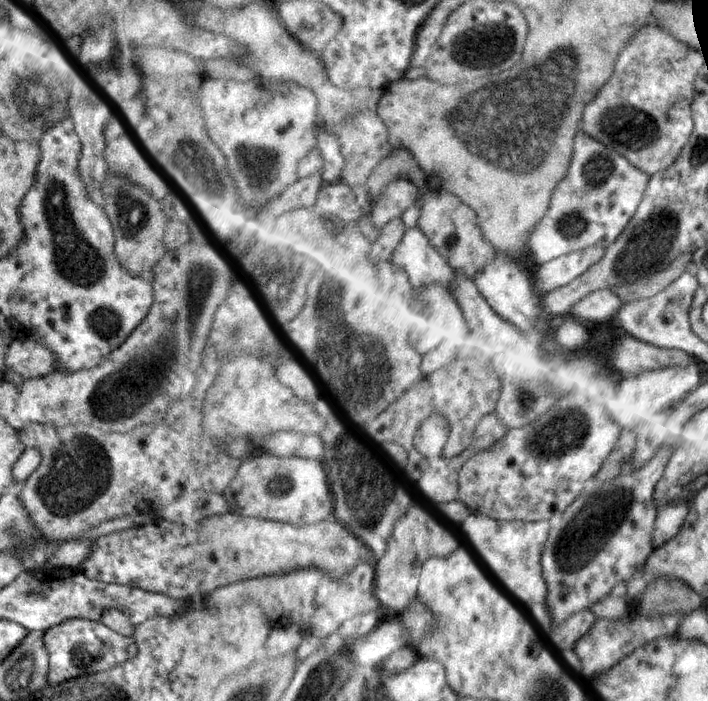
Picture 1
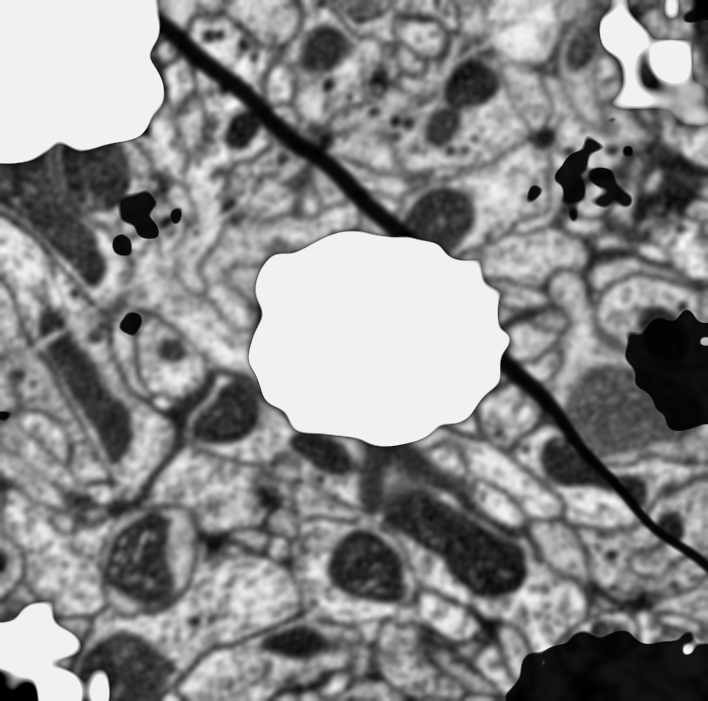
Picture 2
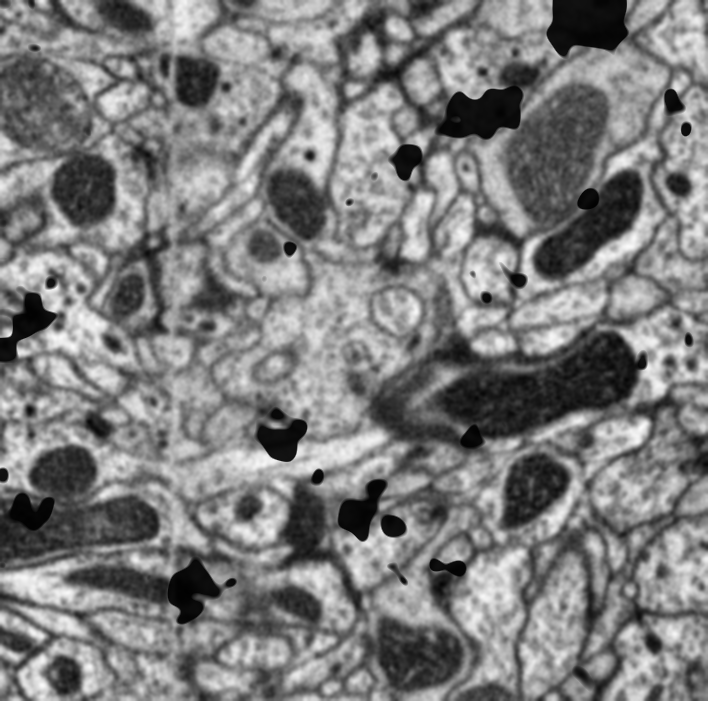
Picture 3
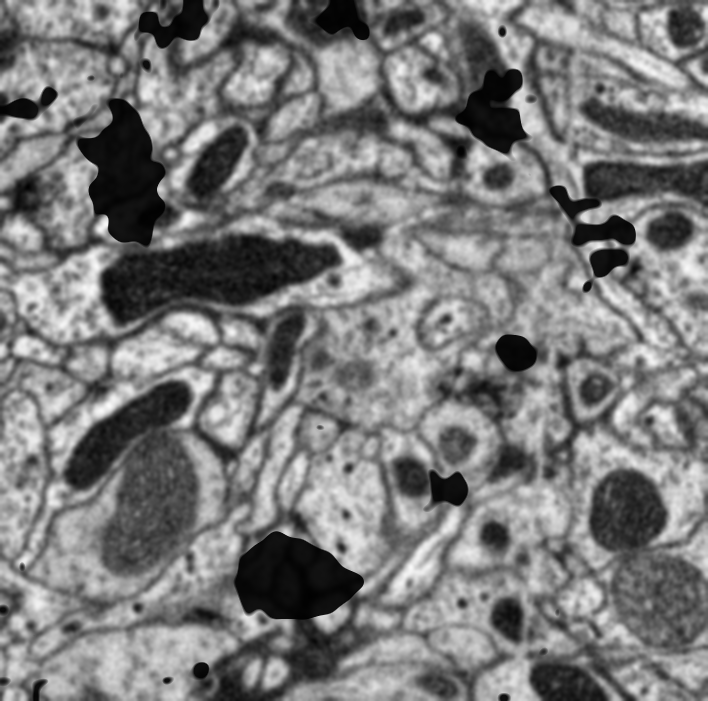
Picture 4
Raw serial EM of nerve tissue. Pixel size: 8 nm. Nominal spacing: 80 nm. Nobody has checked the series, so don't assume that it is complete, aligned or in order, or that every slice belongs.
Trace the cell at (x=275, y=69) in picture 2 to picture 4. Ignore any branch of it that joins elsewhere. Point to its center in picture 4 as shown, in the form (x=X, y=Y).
(x=667, y=386)

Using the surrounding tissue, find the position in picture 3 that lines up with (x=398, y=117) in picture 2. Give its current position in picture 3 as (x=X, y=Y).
(x=183, y=161)

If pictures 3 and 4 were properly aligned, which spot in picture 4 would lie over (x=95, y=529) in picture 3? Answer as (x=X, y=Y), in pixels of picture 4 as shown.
(x=644, y=173)

